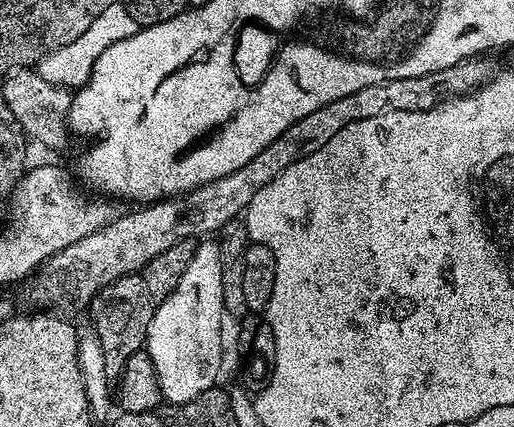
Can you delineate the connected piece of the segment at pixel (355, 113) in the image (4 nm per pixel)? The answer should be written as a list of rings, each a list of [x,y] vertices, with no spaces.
[[[486,55],[469,57],[452,67],[444,67],[444,71],[416,75],[416,79],[388,79],[384,83],[372,83],[372,87],[360,87],[360,91],[352,91],[352,95],[344,95],[344,99],[332,99],[332,103],[292,123],[284,135],[268,143],[268,147],[264,147],[256,159],[240,167],[240,171],[232,171],[232,175],[224,175],[224,179],[196,187],[191,193],[184,193],[180,197],[167,197],[135,208],[138,209],[135,213],[127,217],[119,216],[100,231],[64,247],[29,278],[27,295],[38,304],[35,306],[46,307],[51,301],[55,310],[66,315],[85,305],[87,308],[101,289],[122,277],[141,274],[146,264],[156,259],[156,255],[168,251],[168,247],[181,241],[209,238],[230,220],[241,218],[252,203],[252,195],[256,195],[260,187],[272,183],[272,179],[292,167],[292,163],[312,155],[312,151],[320,151],[320,147],[324,147],[324,143],[328,143],[336,131],[344,131],[348,123],[376,119],[376,115],[384,115],[388,111],[426,111],[447,98],[474,92],[495,76],[496,68],[488,58]]]

